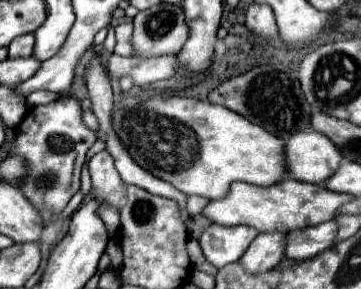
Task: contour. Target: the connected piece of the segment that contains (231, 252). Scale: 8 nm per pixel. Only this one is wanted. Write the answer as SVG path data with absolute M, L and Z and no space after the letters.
M211 224L199 238L203 254L209 262L237 262L259 232L251 226L219 226Z

